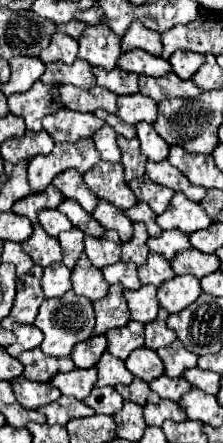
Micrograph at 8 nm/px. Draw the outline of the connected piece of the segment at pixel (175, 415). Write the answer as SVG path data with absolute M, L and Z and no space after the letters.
M160 400L158 404L146 404L144 406L144 420L148 426L160 426L164 420L182 422L186 420L186 412L178 406L178 402Z

